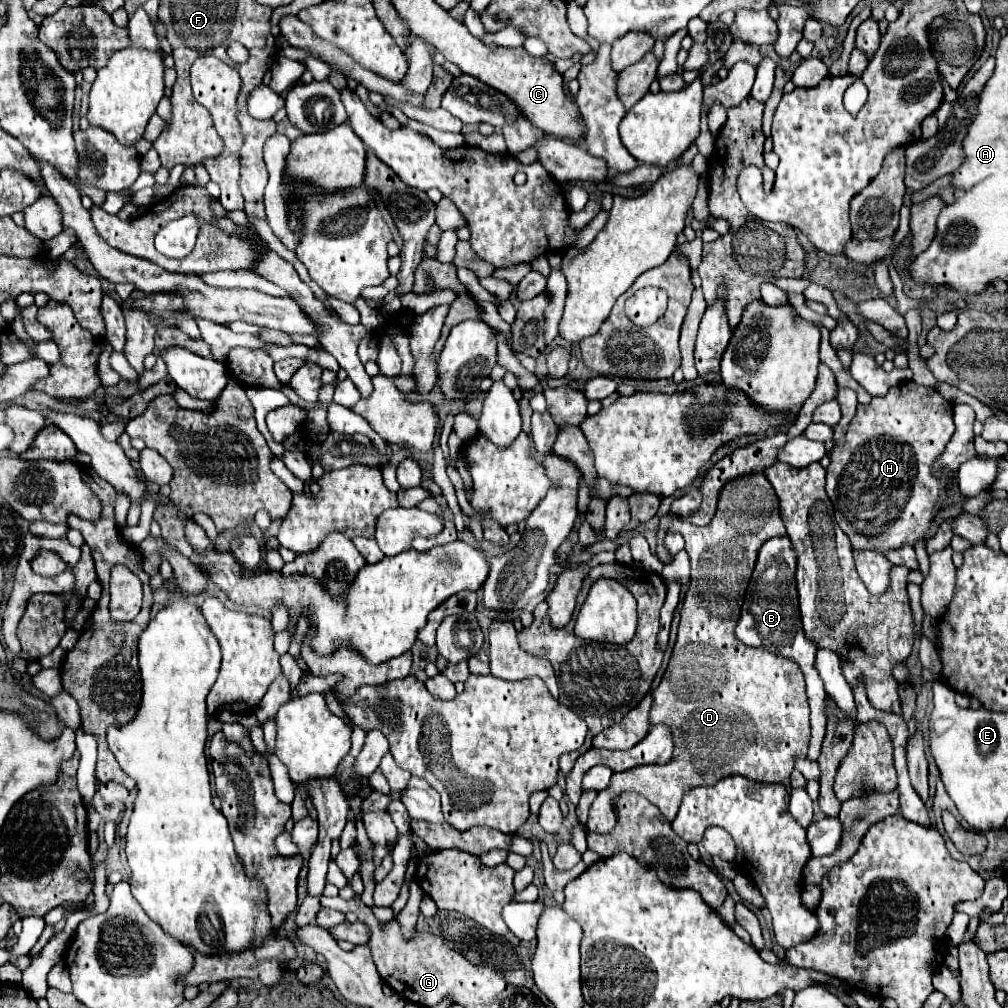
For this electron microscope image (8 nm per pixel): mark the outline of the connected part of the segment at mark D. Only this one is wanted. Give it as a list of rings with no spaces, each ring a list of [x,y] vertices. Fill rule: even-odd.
[[[762,473],[740,475],[722,487],[716,513],[708,525],[696,527],[692,523],[684,523],[682,519],[674,519],[672,529],[682,533],[686,539],[686,553],[690,557],[692,575],[684,597],[684,607],[680,609],[678,639],[670,663],[660,685],[652,693],[650,725],[660,725],[662,721],[670,727],[674,739],[674,757],[666,765],[640,765],[622,773],[614,773],[610,787],[600,791],[590,807],[590,817],[586,823],[588,831],[604,833],[614,829],[610,799],[622,791],[638,791],[670,821],[676,817],[684,791],[698,785],[714,785],[720,777],[744,775],[754,781],[782,783],[790,791],[790,773],[794,771],[794,763],[796,759],[804,759],[808,751],[810,707],[806,701],[804,675],[800,667],[778,653],[740,643],[734,633],[758,549],[764,541],[786,535],[778,497],[770,481]]]

